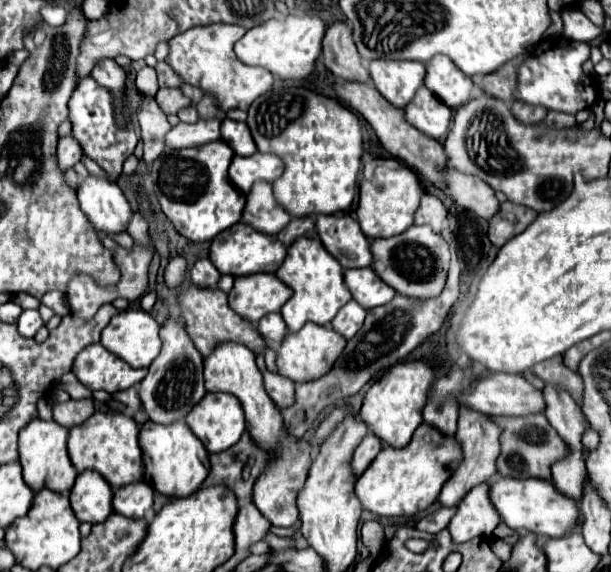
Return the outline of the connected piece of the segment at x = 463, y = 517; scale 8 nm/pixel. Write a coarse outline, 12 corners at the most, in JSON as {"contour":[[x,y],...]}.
{"contour":[[489,483],[477,485],[457,505],[449,523],[453,543],[491,537],[499,515]]}

